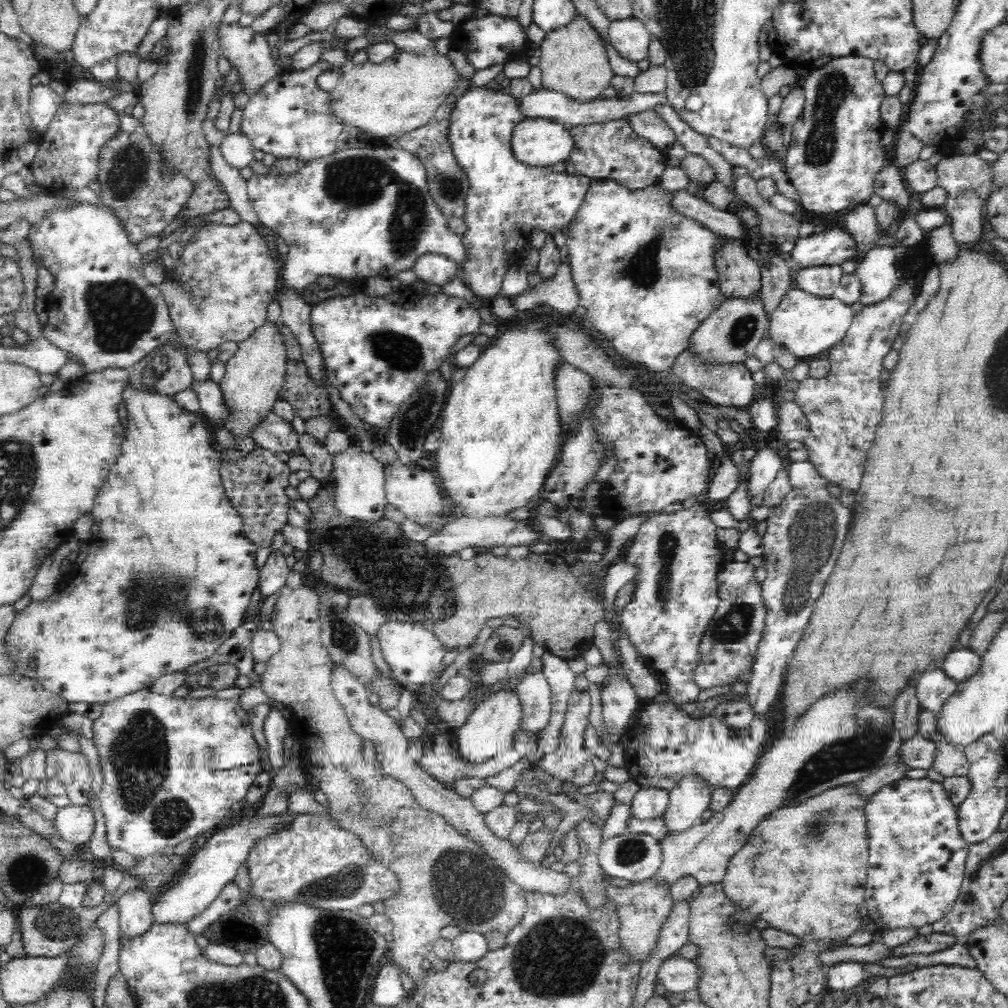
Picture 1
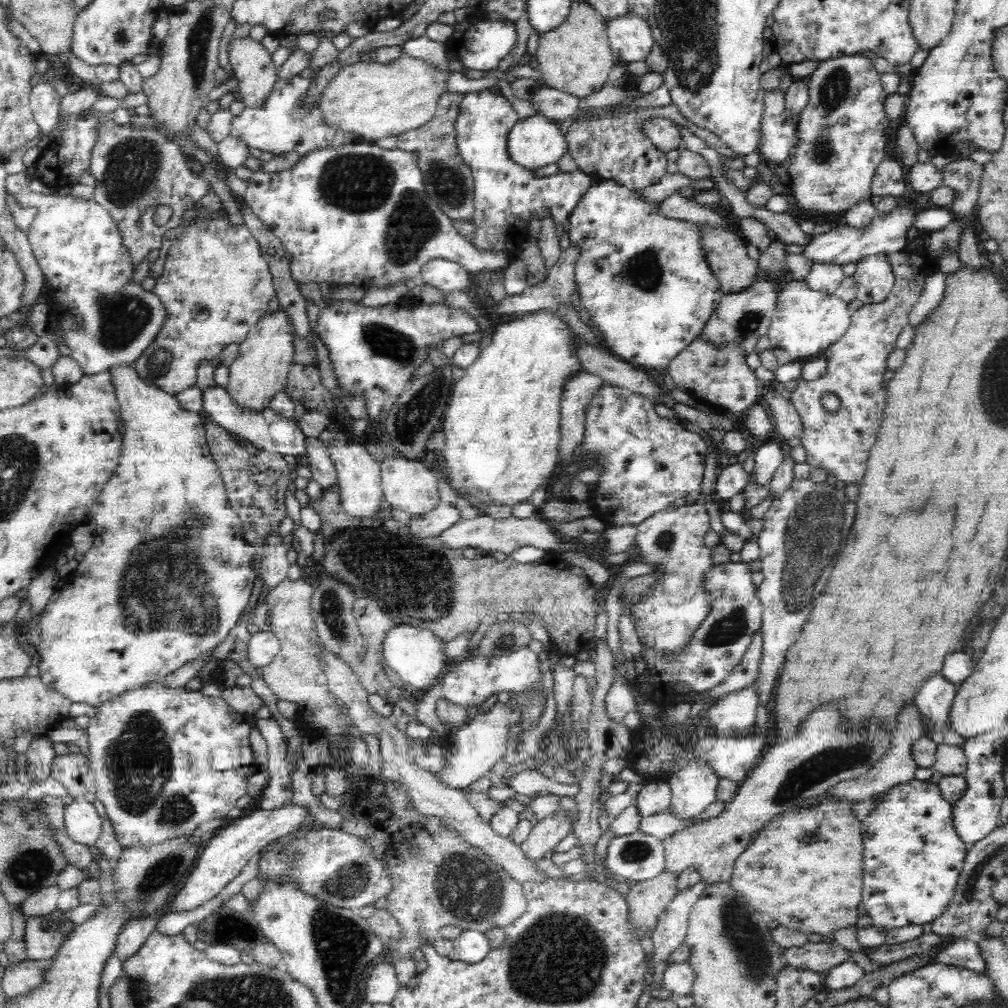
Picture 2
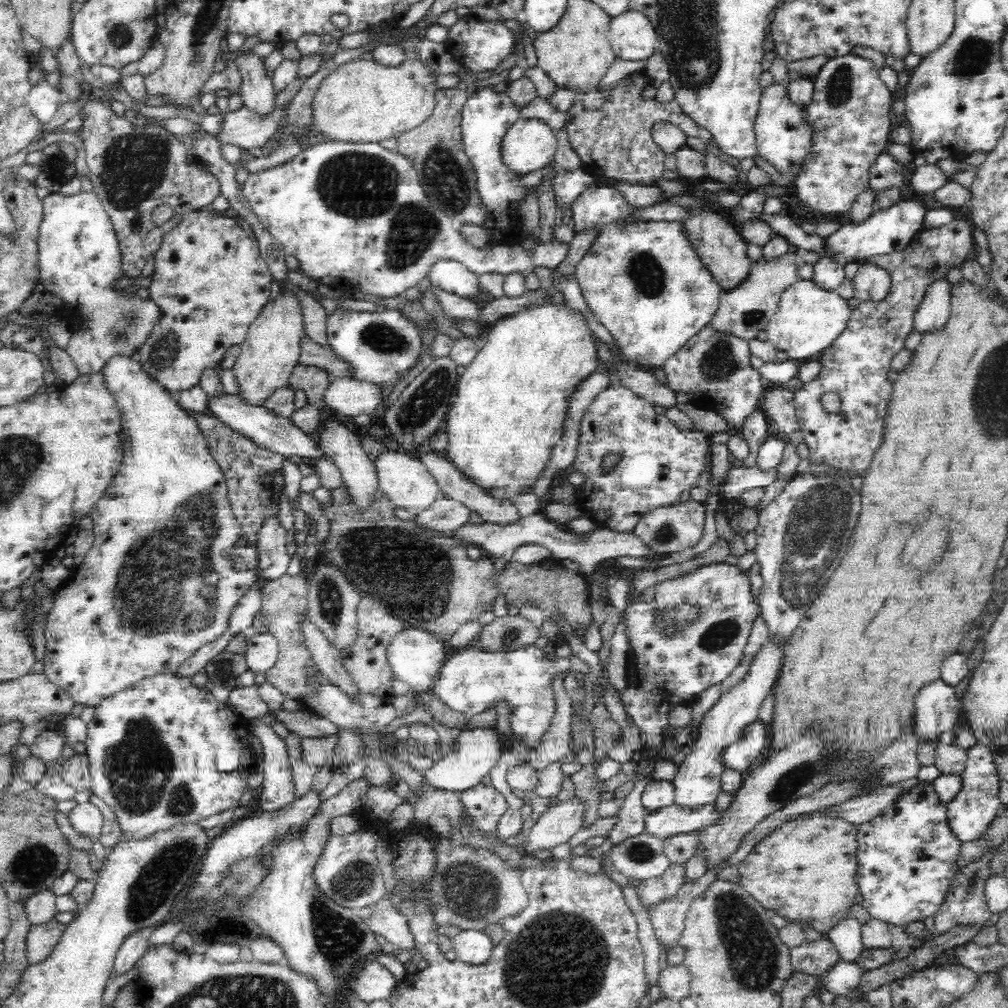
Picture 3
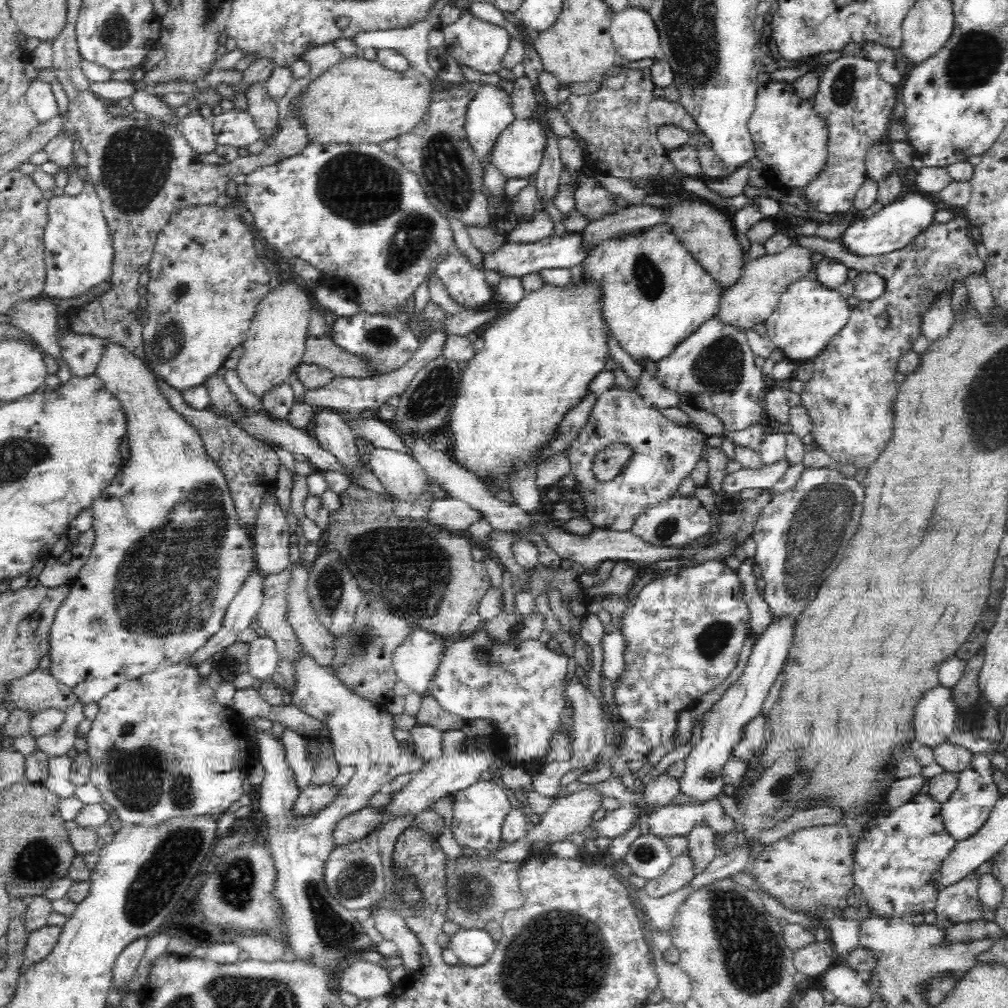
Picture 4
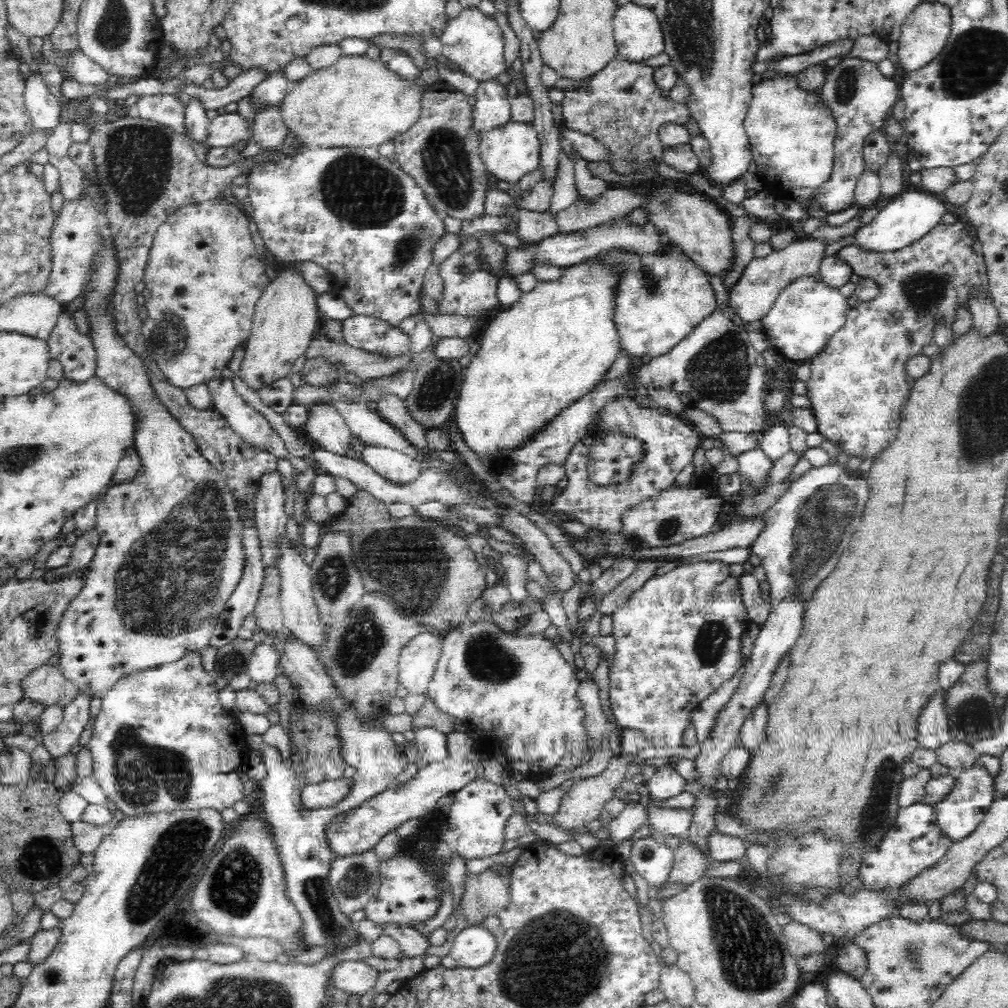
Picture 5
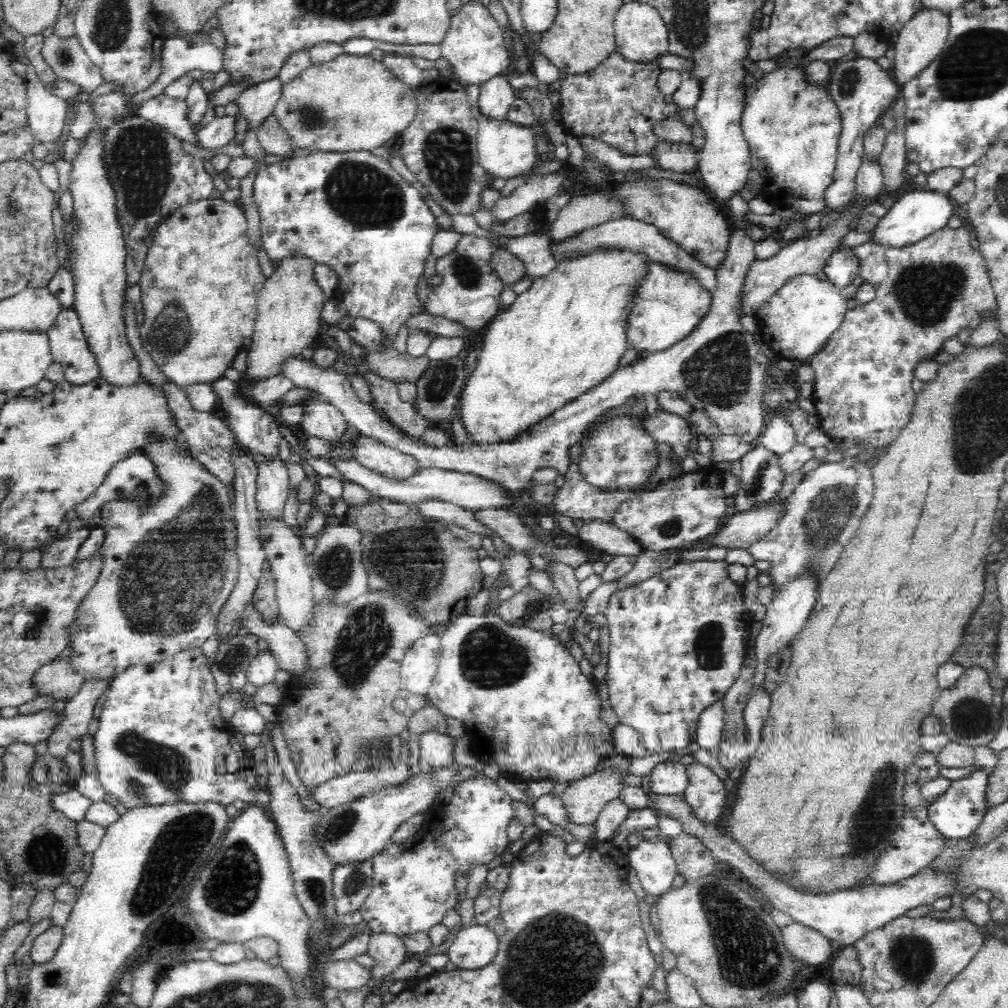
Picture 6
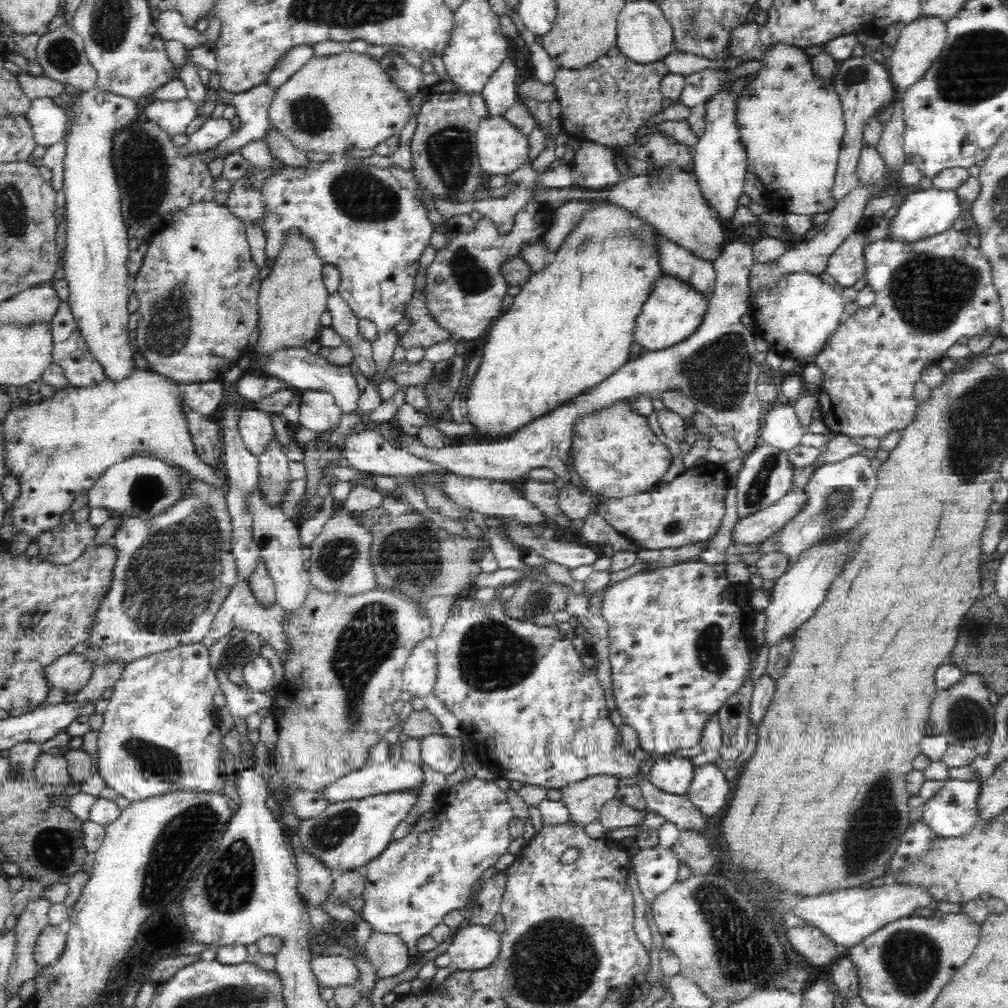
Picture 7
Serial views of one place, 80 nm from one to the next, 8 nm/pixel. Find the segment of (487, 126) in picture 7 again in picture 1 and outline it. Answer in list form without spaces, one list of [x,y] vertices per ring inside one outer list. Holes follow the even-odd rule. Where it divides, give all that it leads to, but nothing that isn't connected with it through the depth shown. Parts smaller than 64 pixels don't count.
[[[547,118],[523,119],[512,136],[516,160],[529,167],[551,167],[568,160],[574,144],[567,126]]]

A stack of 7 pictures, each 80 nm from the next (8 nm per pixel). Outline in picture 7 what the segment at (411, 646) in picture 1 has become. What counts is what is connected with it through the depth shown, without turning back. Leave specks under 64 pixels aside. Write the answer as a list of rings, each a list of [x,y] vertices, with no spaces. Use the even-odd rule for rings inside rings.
[[[431,636],[418,642],[403,668],[403,690],[412,697],[432,694],[437,682],[437,646]]]

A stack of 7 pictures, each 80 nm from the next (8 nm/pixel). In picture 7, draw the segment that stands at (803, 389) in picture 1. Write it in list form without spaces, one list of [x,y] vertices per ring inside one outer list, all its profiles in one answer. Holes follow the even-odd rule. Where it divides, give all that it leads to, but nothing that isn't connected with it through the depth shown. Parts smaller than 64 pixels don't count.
[[[955,229],[946,230],[942,234],[923,238],[916,242],[894,239],[887,237],[876,240],[868,244],[864,250],[867,258],[867,270],[864,272],[863,279],[868,286],[876,293],[876,300],[868,308],[859,308],[854,314],[845,316],[840,326],[831,334],[826,342],[826,346],[811,359],[816,366],[823,372],[823,382],[819,388],[819,402],[822,421],[826,428],[834,435],[845,435],[847,437],[876,437],[879,440],[886,437],[890,432],[902,432],[908,427],[915,418],[919,403],[914,398],[914,384],[921,380],[920,376],[924,370],[930,366],[938,365],[942,358],[946,357],[947,350],[958,342],[958,338],[984,337],[986,334],[997,337],[1001,335],[1000,326],[1002,326],[1002,305],[1000,304],[999,294],[992,278],[992,265],[979,248],[975,248],[963,231]]]

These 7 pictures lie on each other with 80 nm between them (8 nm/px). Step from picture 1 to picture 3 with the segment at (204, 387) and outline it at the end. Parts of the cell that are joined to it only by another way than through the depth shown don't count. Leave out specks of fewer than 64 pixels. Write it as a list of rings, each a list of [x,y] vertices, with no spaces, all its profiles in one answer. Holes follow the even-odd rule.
[[[224,393],[210,397],[207,409],[209,414],[218,418],[228,429],[254,442],[259,448],[281,454],[283,458],[298,456],[313,463],[315,457],[318,459],[325,456],[325,452],[317,446],[315,438],[307,436],[302,430],[299,430],[292,420],[277,416],[265,406],[250,406],[245,404],[239,396]]]

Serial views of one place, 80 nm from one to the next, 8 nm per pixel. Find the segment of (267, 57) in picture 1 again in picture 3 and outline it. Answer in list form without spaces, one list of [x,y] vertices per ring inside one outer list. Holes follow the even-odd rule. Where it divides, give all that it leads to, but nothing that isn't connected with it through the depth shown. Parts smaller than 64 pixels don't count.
[[[249,49],[237,55],[233,62],[240,75],[239,95],[244,108],[251,110],[257,117],[274,110],[274,85],[272,76],[264,67],[265,58],[258,57]]]

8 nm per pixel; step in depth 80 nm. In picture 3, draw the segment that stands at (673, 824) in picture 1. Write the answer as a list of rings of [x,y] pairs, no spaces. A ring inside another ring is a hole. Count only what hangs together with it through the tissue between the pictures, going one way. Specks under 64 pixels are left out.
[[[770,639],[757,652],[749,666],[748,674],[732,690],[725,692],[716,704],[705,712],[699,724],[697,742],[690,754],[674,772],[672,785],[674,785],[673,804],[685,809],[696,810],[714,803],[720,794],[721,774],[723,773],[723,748],[731,742],[740,740],[745,728],[758,719],[758,709],[762,701],[770,694],[779,676],[783,664],[783,643],[776,643]]]

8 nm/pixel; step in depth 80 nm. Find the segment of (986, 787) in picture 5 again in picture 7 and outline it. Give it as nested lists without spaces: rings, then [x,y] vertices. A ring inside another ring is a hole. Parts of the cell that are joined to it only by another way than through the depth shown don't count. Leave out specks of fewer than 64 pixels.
[[[948,779],[924,802],[923,821],[938,837],[950,838],[967,833],[978,821],[976,798],[980,782]]]

